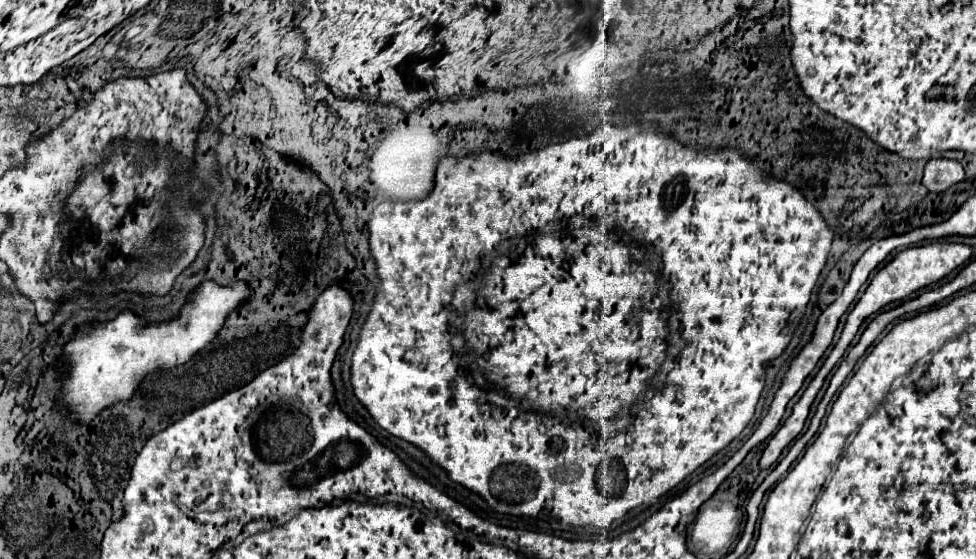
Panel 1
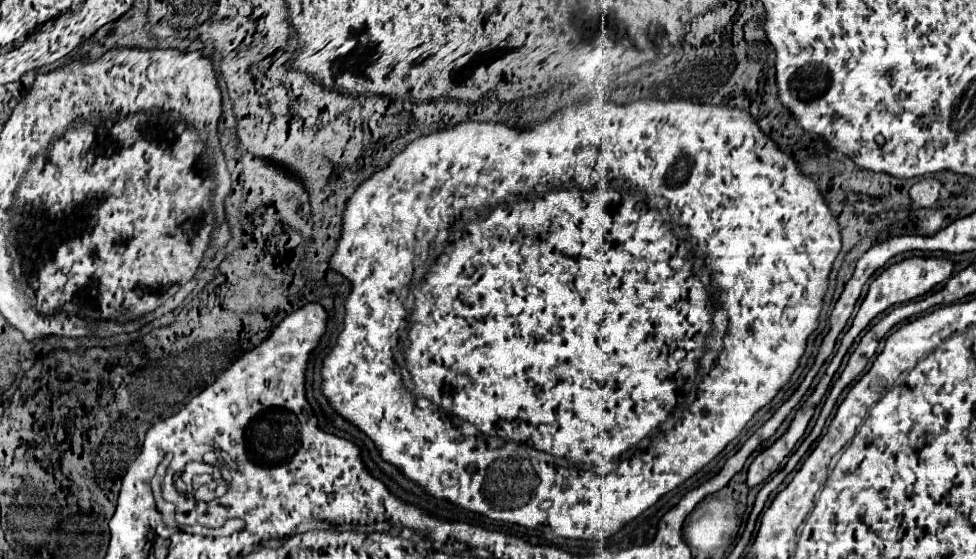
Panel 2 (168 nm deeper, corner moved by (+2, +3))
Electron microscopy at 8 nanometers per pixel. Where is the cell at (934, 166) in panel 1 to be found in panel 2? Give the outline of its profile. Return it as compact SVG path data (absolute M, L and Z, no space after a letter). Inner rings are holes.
M920 179L918 183L914 183L908 191L910 201L914 207L926 209L932 207L938 201L938 193L940 193L942 185L936 179Z

